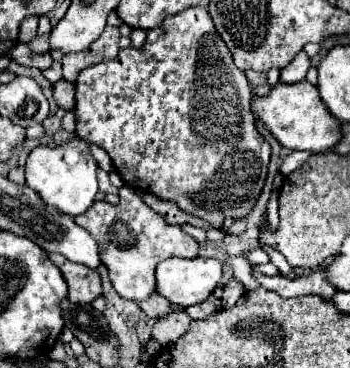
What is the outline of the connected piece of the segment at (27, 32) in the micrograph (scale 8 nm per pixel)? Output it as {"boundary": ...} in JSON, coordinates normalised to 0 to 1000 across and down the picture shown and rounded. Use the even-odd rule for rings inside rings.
{"boundary":[[[83,43],[83,49],[66,54],[60,92],[54,92],[60,114],[89,114],[100,103],[100,92],[106,92],[106,54],[111,54],[106,43]]]}

